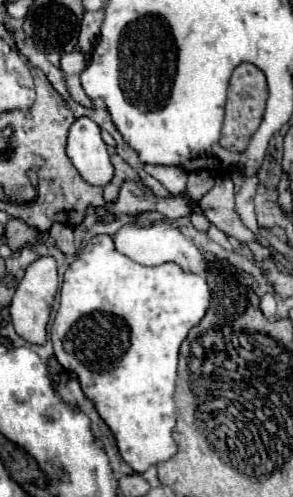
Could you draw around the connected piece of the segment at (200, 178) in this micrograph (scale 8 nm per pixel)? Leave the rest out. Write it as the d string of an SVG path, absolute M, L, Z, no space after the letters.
M195 171L195 173L189 173L189 179L187 179L187 195L189 199L201 199L211 187L213 187L215 179L209 171Z

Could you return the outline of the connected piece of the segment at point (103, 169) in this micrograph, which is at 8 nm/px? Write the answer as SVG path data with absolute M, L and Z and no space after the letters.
M79 117L69 129L67 157L79 171L79 175L91 183L105 187L113 179L113 165L109 151L101 139L101 129L89 117Z

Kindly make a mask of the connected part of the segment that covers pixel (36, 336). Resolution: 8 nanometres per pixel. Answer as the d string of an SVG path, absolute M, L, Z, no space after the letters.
M39 257L37 261L33 261L27 267L27 271L11 299L11 305L9 305L9 313L11 313L15 331L25 341L35 343L35 345L45 345L45 341L47 341L45 329L47 329L47 321L49 321L49 313L51 313L51 305L53 305L57 287L59 287L59 277L57 277L57 265L55 265L53 257Z

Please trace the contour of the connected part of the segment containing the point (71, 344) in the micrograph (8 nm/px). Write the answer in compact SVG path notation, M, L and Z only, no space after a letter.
M111 235L91 237L63 277L59 311L51 327L55 357L65 369L79 375L83 393L95 403L101 419L111 427L123 461L135 473L143 473L177 453L173 439L177 355L187 333L203 319L209 297L203 273L183 271L177 263L157 267L139 265L115 249Z

